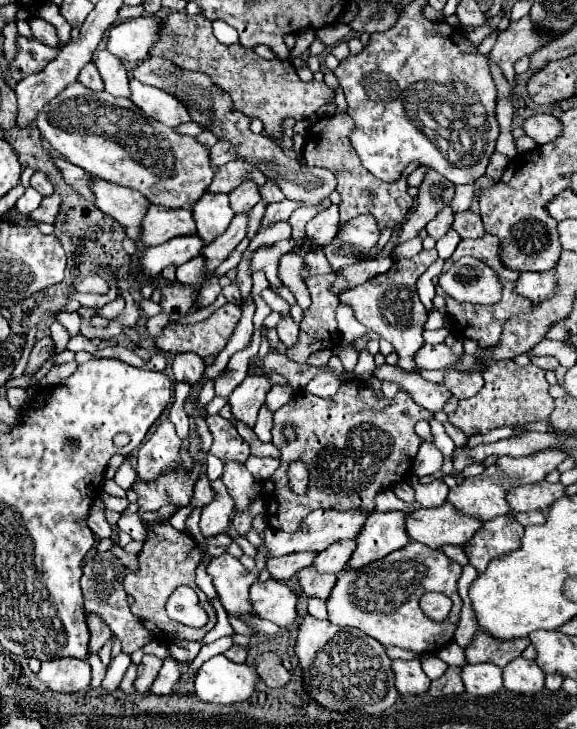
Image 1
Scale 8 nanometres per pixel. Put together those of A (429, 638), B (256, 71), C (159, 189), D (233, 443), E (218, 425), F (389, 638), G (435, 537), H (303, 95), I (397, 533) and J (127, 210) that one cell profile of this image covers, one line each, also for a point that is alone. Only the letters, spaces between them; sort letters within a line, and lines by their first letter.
A F
B H
C
D E
G
I
J

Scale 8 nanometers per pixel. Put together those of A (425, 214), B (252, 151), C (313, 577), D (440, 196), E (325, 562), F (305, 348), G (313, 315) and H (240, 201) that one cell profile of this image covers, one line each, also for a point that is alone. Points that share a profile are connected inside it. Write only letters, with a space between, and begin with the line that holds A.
A D
B
C
E
F G
H

